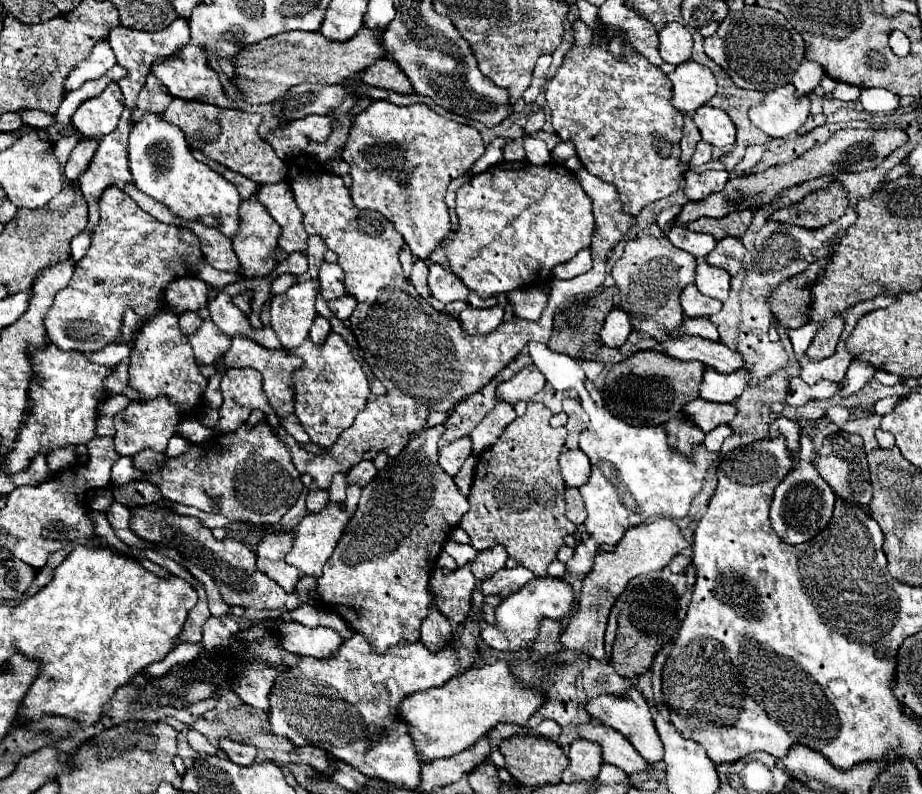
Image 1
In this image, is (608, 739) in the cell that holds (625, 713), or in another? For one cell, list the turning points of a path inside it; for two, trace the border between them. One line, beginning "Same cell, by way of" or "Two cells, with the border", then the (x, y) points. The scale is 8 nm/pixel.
Two cells, with the border (594, 720), (611, 727), (613, 730), (617, 730), (619, 734), (623, 734), (635, 747), (635, 750), (651, 766)

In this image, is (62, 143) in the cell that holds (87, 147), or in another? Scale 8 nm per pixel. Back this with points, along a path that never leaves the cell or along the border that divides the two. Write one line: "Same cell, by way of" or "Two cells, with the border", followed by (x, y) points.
Two cells, with the border (63, 170), (64, 165), (67, 163), (67, 160), (69, 159), (71, 152), (73, 151), (73, 148), (75, 148), (75, 146), (77, 145), (78, 139)

